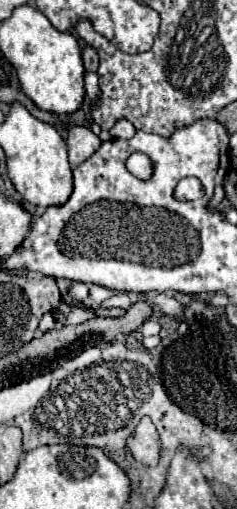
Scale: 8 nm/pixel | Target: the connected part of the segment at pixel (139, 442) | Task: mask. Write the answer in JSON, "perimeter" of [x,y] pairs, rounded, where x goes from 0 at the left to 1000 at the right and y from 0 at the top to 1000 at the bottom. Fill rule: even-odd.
{"perimeter":[[[603,819],[570,847],[536,859],[536,886],[570,906],[603,914],[654,917],[671,910],[671,847],[629,819]]]}

